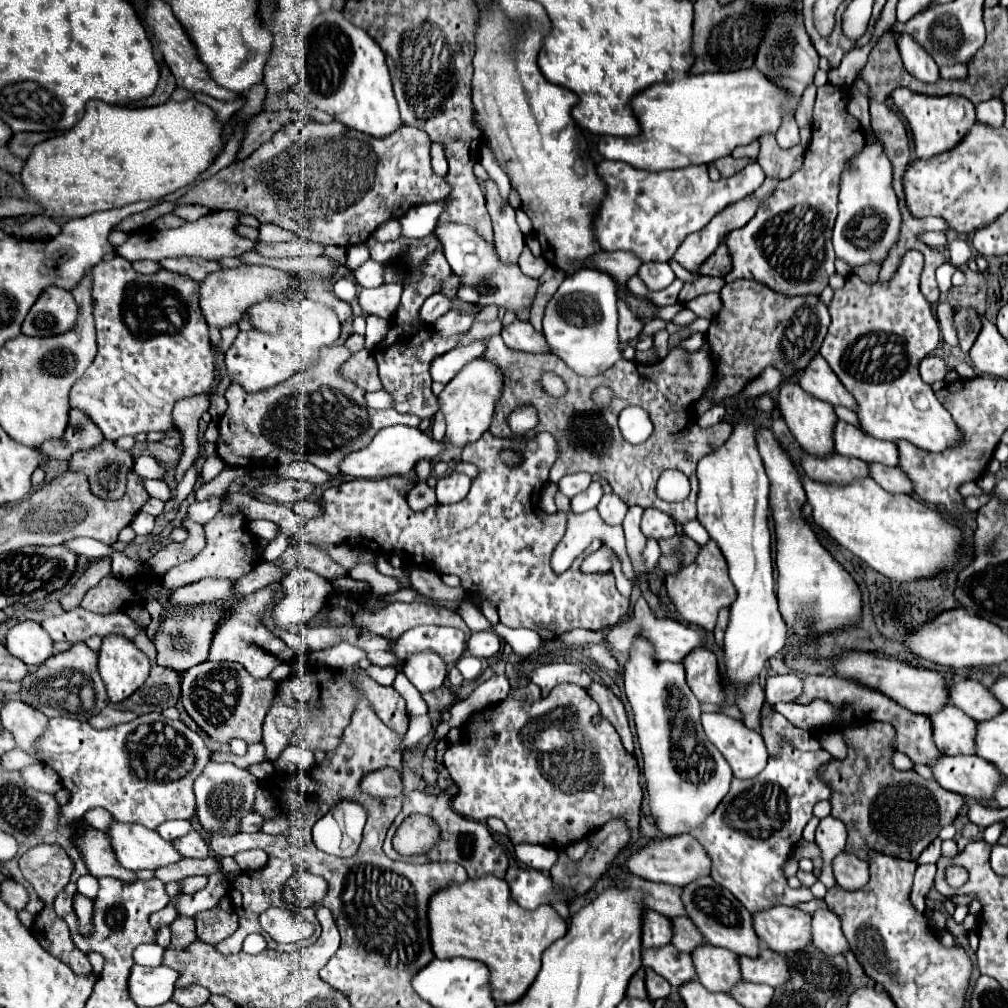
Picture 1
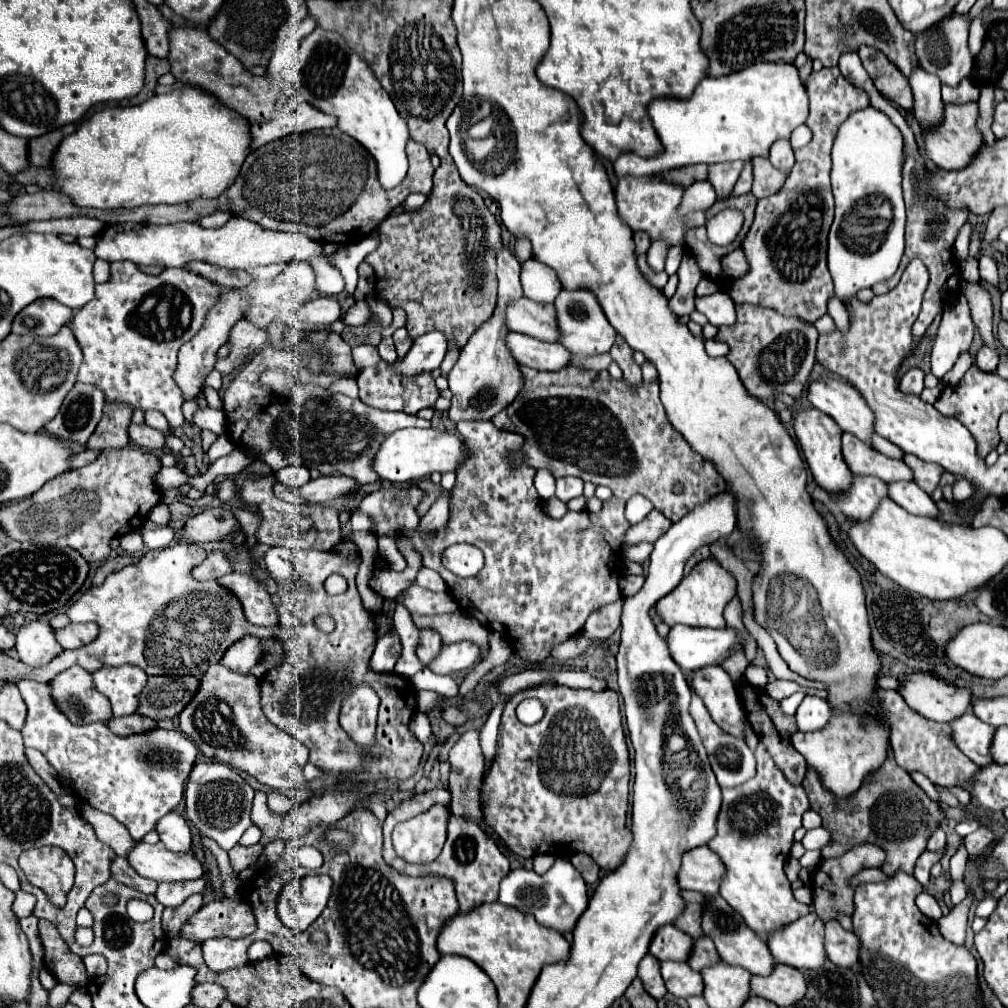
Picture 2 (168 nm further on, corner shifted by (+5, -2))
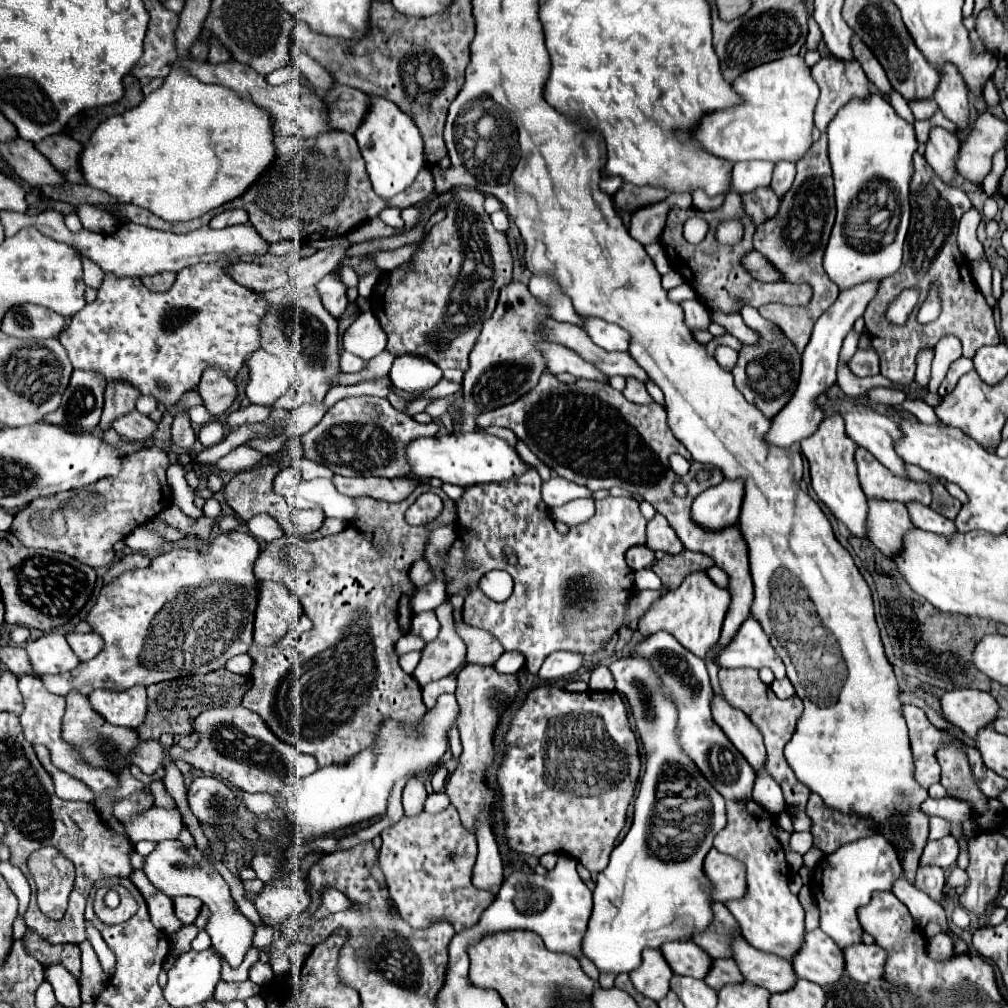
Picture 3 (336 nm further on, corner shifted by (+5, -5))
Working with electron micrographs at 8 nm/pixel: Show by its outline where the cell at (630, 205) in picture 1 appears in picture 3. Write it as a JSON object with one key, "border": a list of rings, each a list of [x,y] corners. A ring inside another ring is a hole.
{"border":[[[745,161],[733,167],[733,187],[737,193],[749,193],[757,187],[769,185],[773,173],[773,163],[765,161]]]}

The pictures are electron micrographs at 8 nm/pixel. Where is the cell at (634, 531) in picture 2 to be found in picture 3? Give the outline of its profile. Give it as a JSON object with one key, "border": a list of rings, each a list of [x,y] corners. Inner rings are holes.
{"border":[[[659,513],[647,523],[647,547],[653,551],[667,551],[671,555],[683,551],[683,543],[677,539],[675,531],[669,527],[667,519]]]}

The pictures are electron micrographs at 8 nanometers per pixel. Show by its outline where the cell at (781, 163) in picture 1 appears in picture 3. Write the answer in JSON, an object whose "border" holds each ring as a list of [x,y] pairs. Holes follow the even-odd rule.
{"border":[[[757,187],[749,195],[743,195],[743,199],[745,211],[753,217],[755,225],[769,219],[769,215],[775,215],[779,207],[779,197],[775,195],[775,191],[771,191],[771,187]]]}

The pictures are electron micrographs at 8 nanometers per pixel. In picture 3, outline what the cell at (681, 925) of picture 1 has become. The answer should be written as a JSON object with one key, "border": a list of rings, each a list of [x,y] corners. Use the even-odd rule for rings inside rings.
{"border":[[[713,959],[711,969],[705,975],[705,983],[715,991],[719,991],[719,987],[725,983],[739,983],[739,981],[743,981],[743,975],[739,973],[733,959]]]}

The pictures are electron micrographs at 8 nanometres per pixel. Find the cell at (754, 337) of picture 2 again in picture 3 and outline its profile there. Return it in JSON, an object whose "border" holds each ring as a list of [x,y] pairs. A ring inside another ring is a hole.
{"border":[[[783,337],[779,341],[759,339],[757,345],[743,345],[739,349],[739,359],[733,367],[735,387],[743,393],[743,397],[757,405],[767,417],[775,417],[793,397],[801,375],[801,353],[793,345],[791,339]]]}

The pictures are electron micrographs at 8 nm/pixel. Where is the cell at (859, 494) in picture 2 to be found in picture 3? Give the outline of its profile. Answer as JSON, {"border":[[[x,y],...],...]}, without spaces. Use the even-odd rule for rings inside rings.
{"border":[[[867,499],[867,539],[885,555],[901,549],[903,533],[913,527],[907,509],[899,501]]]}

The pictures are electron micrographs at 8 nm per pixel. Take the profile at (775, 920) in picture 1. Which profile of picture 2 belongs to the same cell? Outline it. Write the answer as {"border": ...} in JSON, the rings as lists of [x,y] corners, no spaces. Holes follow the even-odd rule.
{"border":[[[809,912],[793,924],[773,932],[767,946],[779,964],[793,966],[797,970],[819,970],[827,960],[823,928],[825,926],[817,914]]]}

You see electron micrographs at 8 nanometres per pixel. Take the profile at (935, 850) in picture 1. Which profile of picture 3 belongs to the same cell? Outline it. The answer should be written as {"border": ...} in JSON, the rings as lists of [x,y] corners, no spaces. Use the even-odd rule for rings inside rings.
{"border":[[[931,817],[931,821],[929,821],[929,841],[941,839],[945,835],[949,835],[949,823],[941,817]]]}

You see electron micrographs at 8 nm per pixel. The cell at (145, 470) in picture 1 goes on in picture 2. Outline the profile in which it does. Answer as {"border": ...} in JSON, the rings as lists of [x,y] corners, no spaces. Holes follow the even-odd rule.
{"border":[[[177,466],[161,468],[161,472],[157,474],[157,486],[161,490],[167,490],[171,486],[183,486],[183,484],[189,484],[189,482],[191,482],[191,478],[185,472],[177,470]]]}

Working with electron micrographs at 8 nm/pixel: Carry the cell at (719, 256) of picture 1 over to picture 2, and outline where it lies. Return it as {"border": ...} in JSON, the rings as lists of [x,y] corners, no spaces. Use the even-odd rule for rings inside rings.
{"border":[[[741,248],[733,250],[731,254],[727,254],[721,264],[723,264],[723,270],[735,280],[745,276],[745,272],[749,272],[749,262],[745,260],[745,254],[741,252]]]}

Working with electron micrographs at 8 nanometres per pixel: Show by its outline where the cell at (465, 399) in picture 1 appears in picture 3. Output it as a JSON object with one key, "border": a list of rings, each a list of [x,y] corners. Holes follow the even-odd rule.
{"border":[[[511,279],[505,287],[501,287],[497,309],[483,323],[481,335],[469,355],[469,369],[463,375],[461,411],[465,415],[481,415],[509,405],[537,385],[539,377],[545,373],[545,361],[537,355],[533,343],[541,341],[537,325],[545,317],[547,309],[535,301],[527,285]]]}

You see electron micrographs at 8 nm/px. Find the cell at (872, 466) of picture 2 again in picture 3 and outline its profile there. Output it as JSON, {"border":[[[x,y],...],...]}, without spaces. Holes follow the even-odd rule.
{"border":[[[863,447],[855,451],[855,463],[865,495],[877,495],[877,499],[897,499],[901,503],[917,499],[925,505],[929,505],[933,499],[929,483],[917,483],[913,479],[893,475]]]}

